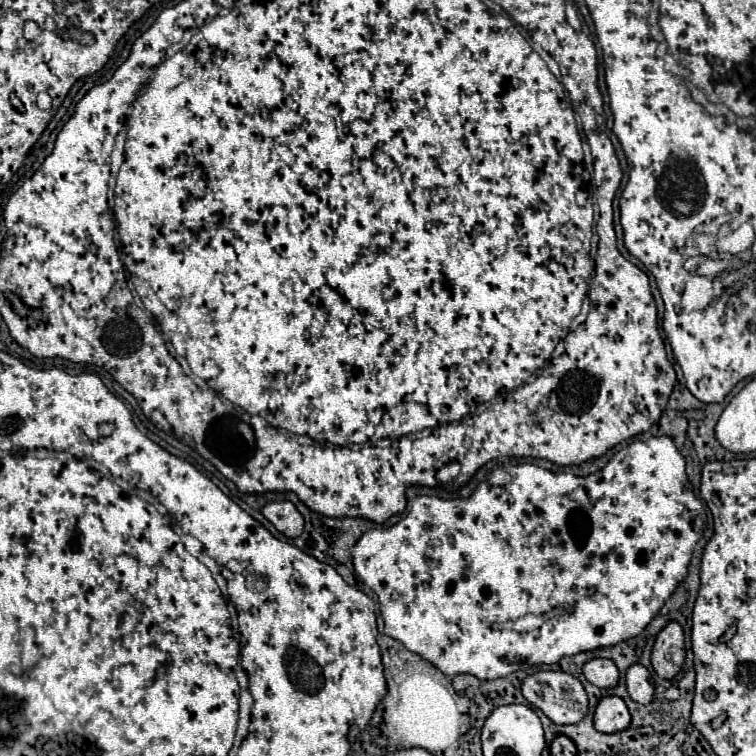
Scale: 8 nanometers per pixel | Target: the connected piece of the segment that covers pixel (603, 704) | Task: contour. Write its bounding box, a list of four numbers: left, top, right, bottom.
[594,696,630,734]

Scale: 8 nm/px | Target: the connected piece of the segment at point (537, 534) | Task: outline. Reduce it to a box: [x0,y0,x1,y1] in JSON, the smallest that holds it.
[352,436,706,680]

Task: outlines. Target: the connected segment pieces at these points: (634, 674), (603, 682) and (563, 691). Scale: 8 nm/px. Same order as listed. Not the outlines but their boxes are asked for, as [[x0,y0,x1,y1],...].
[[626,664,654,704],[582,658,620,688],[522,672,588,724]]

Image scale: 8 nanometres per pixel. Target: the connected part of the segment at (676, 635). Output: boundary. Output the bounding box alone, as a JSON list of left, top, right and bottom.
[652,622,684,680]

